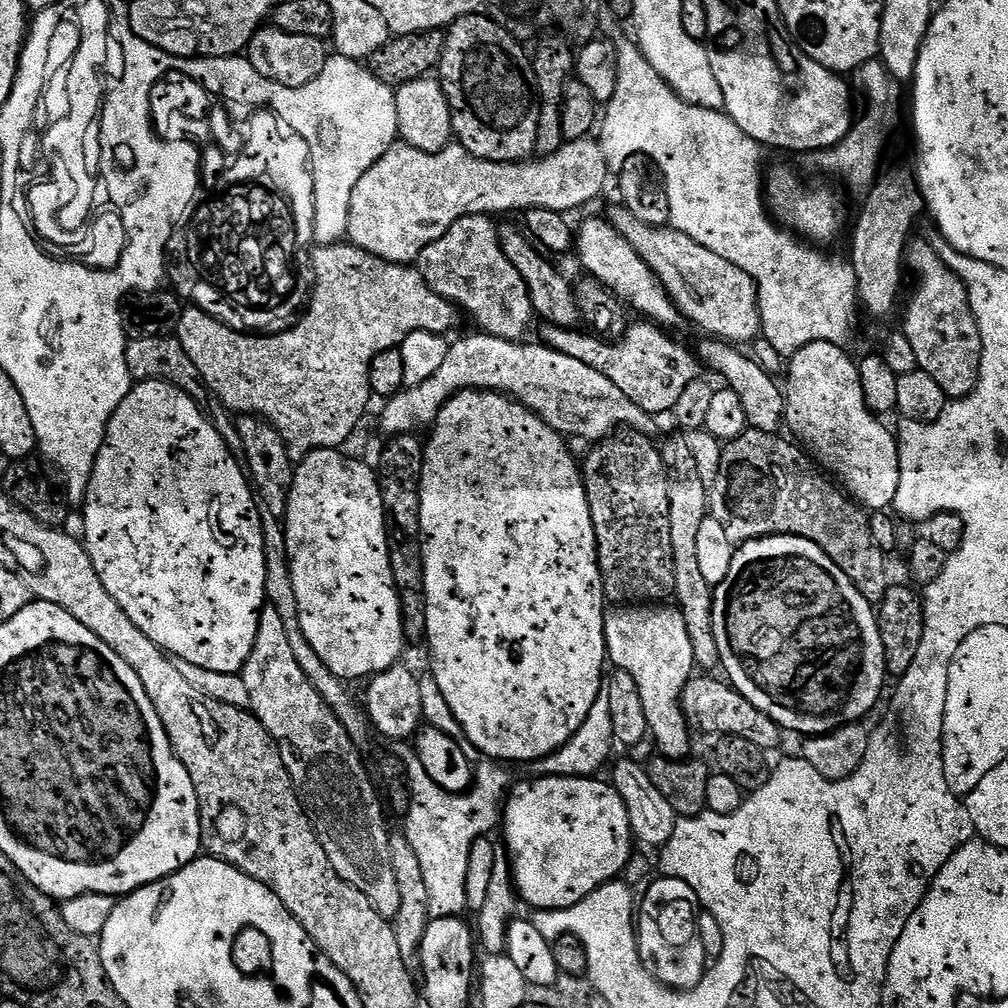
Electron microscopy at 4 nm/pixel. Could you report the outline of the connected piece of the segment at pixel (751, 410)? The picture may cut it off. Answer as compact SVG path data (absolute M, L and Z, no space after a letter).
M704 338L698 347L698 356L705 365L708 364L716 372L724 375L723 383L738 394L742 402L742 410L746 410L748 428L757 428L769 434L776 434L781 431L785 423L784 405L786 403L785 393L776 385L777 377L767 372L751 355L743 356L739 347L733 346L725 341L715 338Z

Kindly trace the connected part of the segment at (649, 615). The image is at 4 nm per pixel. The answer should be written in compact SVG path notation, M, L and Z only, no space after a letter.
M612 606L604 613L604 637L608 643L608 660L616 663L617 669L626 671L638 685L642 698L642 710L646 710L646 722L651 739L656 739L659 755L669 760L683 760L692 748L692 736L684 709L680 706L680 695L686 682L691 680L698 665L694 658L694 646L690 646L690 634L686 630L686 618L679 607L668 606Z

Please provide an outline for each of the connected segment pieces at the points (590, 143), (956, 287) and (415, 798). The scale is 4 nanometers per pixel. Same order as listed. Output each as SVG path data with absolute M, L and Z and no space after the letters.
M569 139L554 154L540 156L539 158L529 158L518 164L483 160L474 154L470 154L456 142L449 144L448 147L443 148L441 152L423 152L409 144L397 142L392 145L390 150L386 150L386 154L382 154L382 158L378 158L378 162L374 162L374 166L370 166L370 170L366 170L366 174L362 174L362 178L358 178L358 186L354 186L354 194L350 198L350 222L348 223L347 239L351 241L351 243L357 244L362 250L366 250L370 254L374 254L383 260L388 260L391 264L411 265L413 262L419 261L422 250L426 246L430 246L430 242L442 238L442 234L446 234L446 230L450 230L450 226L454 226L454 222L458 222L464 216L483 216L485 214L493 214L492 212L516 212L519 208L519 212L521 210L541 208L542 210L571 214L570 212L574 211L575 208L580 208L583 204L588 204L591 200L598 199L600 191L603 190L604 183L606 183L608 179L610 179L610 173L608 171L606 156L603 153L602 146L595 139Z
M924 238L909 243L906 268L916 275L917 284L916 293L909 298L908 309L904 312L902 331L914 350L917 369L930 374L950 398L970 395L979 380L982 340L963 282Z
M411 747L399 749L399 756L406 766L408 777L412 783L412 805L406 817L406 835L410 846L414 846L414 854L418 854L418 863L422 865L422 875L426 881L426 891L430 893L428 915L432 918L460 916L467 909L466 876L470 866L470 850L476 839L482 839L492 834L502 820L502 809L510 795L514 779L507 772L505 765L491 758L481 759L474 768L474 783L466 792L447 792L426 774L422 762L418 762L415 751Z

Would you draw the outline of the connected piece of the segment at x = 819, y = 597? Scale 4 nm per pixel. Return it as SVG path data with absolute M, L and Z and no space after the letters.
M759 536L739 545L732 553L730 574L715 585L712 613L723 675L785 733L821 736L841 724L863 721L884 692L886 669L877 609L813 540Z

